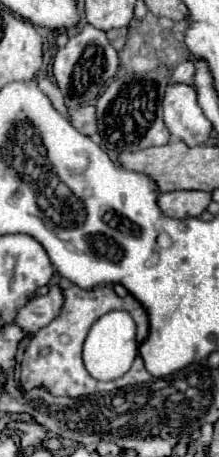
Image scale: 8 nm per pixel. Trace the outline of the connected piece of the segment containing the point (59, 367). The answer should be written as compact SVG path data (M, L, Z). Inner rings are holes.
M71 285L65 289L65 303L61 309L61 315L57 319L53 319L47 327L39 329L33 339L29 341L25 355L21 359L21 389L33 389L33 387L47 387L53 395L67 395L67 397L81 397L81 395L91 395L95 391L111 391L111 389L119 389L125 385L133 385L133 383L143 383L149 381L151 375L147 373L147 369L143 367L141 359L135 359L133 367L129 373L125 373L123 377L115 379L113 383L103 383L93 379L87 369L83 367L81 361L81 347L85 341L85 335L89 331L89 327L105 313L113 311L113 309L123 309L127 311L135 323L137 323L137 339L143 341L147 337L147 329L149 329L149 321L147 321L147 311L143 309L143 305L133 297L119 297L111 285L105 287L93 287L93 289L81 289L77 285Z

